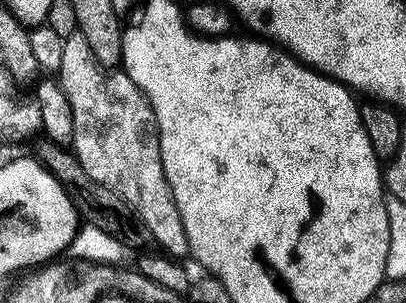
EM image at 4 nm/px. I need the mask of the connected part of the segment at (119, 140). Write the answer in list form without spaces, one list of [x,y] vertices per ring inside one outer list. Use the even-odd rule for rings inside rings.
[[[79,32],[65,38],[64,43],[66,52],[58,83],[73,108],[74,153],[86,176],[102,184],[102,188],[118,192],[118,196],[138,212],[146,228],[150,228],[153,243],[157,247],[160,245],[159,249],[165,255],[175,260],[187,259],[192,252],[190,240],[162,164],[160,125],[148,97],[123,69],[108,69],[100,64],[89,47],[89,41]]]

